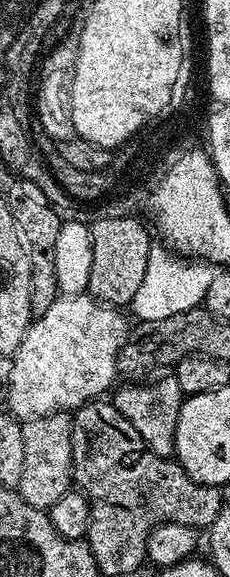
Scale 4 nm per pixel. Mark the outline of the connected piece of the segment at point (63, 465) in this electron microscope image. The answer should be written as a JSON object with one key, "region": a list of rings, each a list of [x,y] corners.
{"region":[[[67,412],[48,413],[44,417],[35,417],[33,421],[23,422],[22,443],[26,456],[18,486],[23,501],[47,511],[73,488],[71,433],[72,419]]]}

